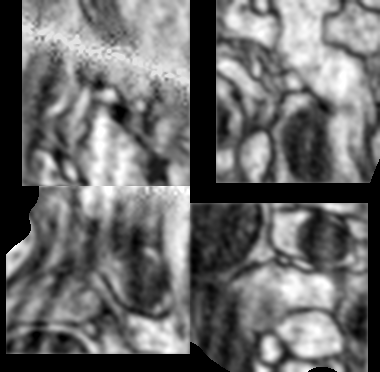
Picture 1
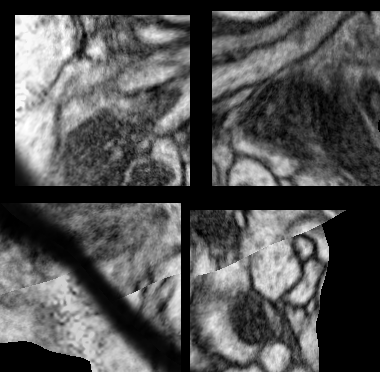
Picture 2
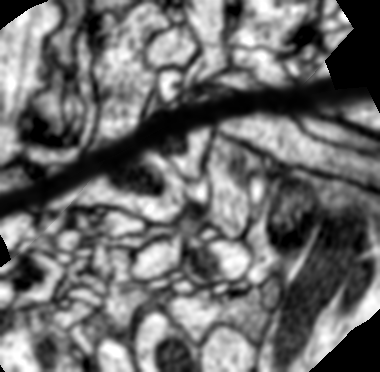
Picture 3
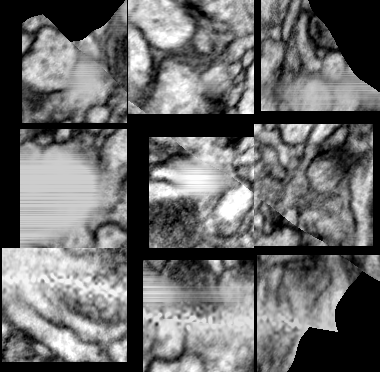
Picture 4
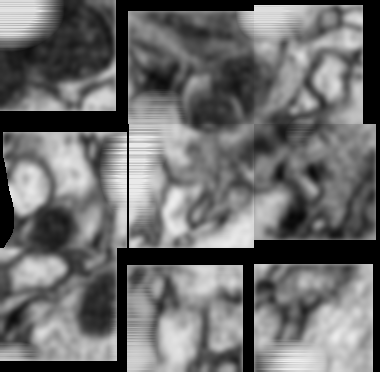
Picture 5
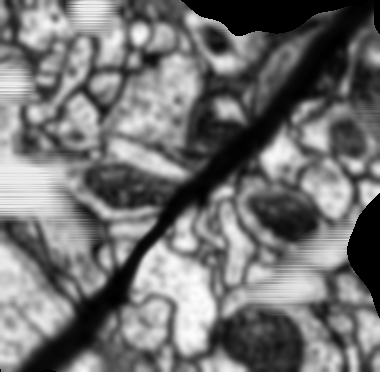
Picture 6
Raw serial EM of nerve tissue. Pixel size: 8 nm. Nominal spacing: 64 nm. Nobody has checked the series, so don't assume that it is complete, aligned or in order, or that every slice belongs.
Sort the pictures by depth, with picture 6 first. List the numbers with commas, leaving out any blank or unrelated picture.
6, 1, 5, 2, 3, 4

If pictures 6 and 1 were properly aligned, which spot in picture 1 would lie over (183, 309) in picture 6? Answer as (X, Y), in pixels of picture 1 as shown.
(322, 55)

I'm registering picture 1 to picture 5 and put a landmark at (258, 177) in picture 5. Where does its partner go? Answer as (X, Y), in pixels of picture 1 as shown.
(73, 99)

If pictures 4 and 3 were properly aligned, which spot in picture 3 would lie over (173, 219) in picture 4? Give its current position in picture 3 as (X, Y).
(129, 177)

